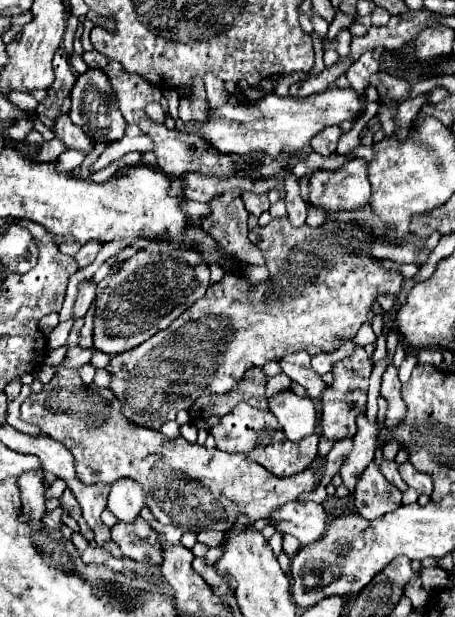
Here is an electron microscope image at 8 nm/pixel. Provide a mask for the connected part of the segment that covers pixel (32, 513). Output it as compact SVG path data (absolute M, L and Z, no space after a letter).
M28 472L28 476L20 476L18 480L22 492L22 514L20 520L32 522L42 520L46 506L44 506L44 472L36 476L36 472Z

